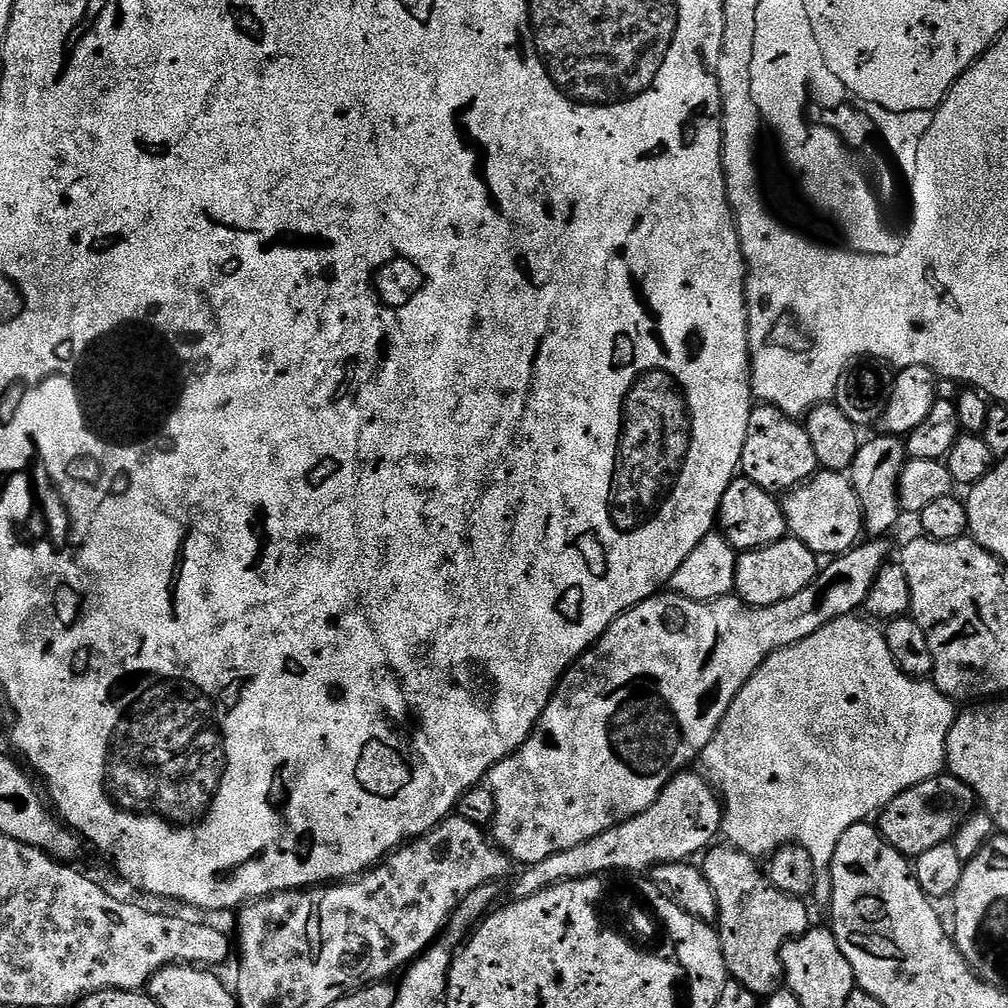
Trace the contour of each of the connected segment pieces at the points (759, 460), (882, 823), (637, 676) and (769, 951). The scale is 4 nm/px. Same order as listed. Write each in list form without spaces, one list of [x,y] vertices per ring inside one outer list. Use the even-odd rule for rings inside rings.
[[[757,403],[746,426],[746,442],[742,442],[739,471],[743,479],[762,486],[773,494],[787,494],[816,475],[820,463],[814,454],[810,434],[799,419],[788,416],[772,404]]]
[[[941,774],[926,782],[918,782],[918,786],[898,794],[898,798],[894,798],[894,802],[879,813],[878,827],[890,846],[897,848],[904,856],[915,858],[926,854],[926,850],[934,850],[934,846],[949,843],[972,815],[977,800],[977,795],[966,782],[949,774]]]
[[[868,538],[856,545],[843,556],[837,556],[831,562],[819,569],[818,575],[806,586],[806,590],[798,590],[794,598],[786,598],[774,606],[752,608],[739,596],[723,596],[717,600],[691,600],[671,590],[661,591],[648,600],[643,600],[628,612],[624,612],[600,636],[600,639],[565,672],[560,680],[560,686],[550,698],[546,710],[538,718],[532,733],[526,742],[514,754],[504,760],[499,760],[486,777],[487,787],[494,794],[496,816],[490,825],[490,836],[496,847],[501,848],[517,865],[527,866],[537,864],[554,854],[562,854],[562,850],[574,850],[574,846],[582,846],[582,842],[590,842],[590,838],[598,838],[606,830],[642,814],[662,794],[662,790],[674,777],[701,759],[706,746],[714,738],[722,718],[726,718],[726,710],[734,702],[738,690],[766,662],[773,652],[794,646],[803,640],[819,637],[825,626],[834,622],[840,616],[851,616],[857,610],[863,609],[866,598],[870,594],[870,586],[874,586],[874,578],[878,578],[884,565],[889,563],[888,543],[884,538]]]
[[[713,846],[707,849],[703,857],[702,871],[704,877],[714,886],[714,894],[718,902],[718,931],[722,950],[726,954],[726,966],[731,979],[738,981],[746,990],[750,990],[757,998],[767,998],[781,987],[784,978],[781,950],[789,940],[808,931],[808,908],[803,899],[795,896],[787,896],[782,890],[778,890],[768,881],[765,869],[760,868],[753,857],[731,846]]]

